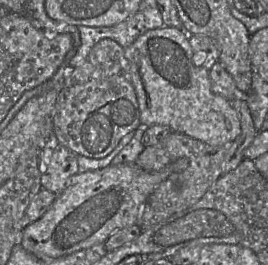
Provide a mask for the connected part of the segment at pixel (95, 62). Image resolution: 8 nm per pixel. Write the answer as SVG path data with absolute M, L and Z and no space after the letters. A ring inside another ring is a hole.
M110 39L100 40L85 61L65 79L53 113L54 139L70 151L90 158L101 159L109 155L120 140L140 126L140 112L133 85L130 82L129 64L124 48Z

